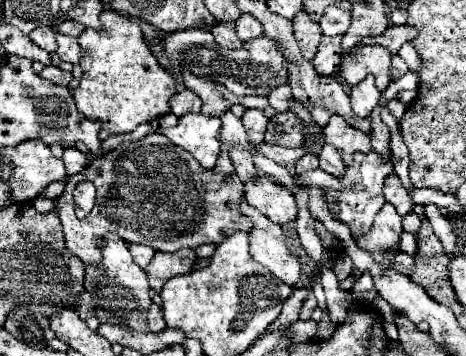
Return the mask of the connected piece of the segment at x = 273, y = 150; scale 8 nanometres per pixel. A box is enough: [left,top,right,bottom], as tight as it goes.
[258,143,308,165]

